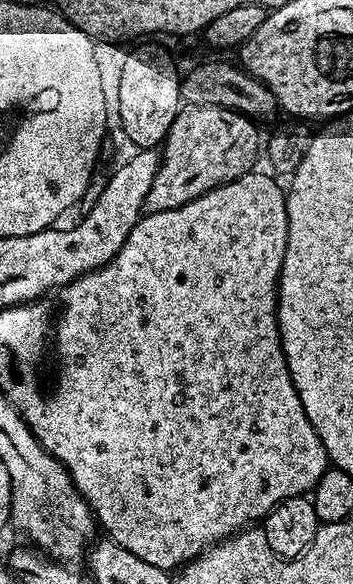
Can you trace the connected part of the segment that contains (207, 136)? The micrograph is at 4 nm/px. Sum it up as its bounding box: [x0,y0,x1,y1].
[143,105,260,213]

